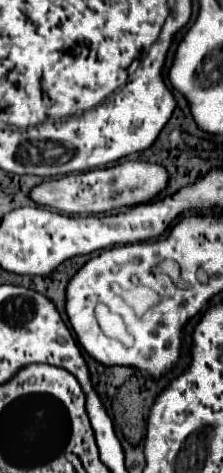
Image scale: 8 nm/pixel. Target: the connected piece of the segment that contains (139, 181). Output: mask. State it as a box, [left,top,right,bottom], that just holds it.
[29,161,169,213]

